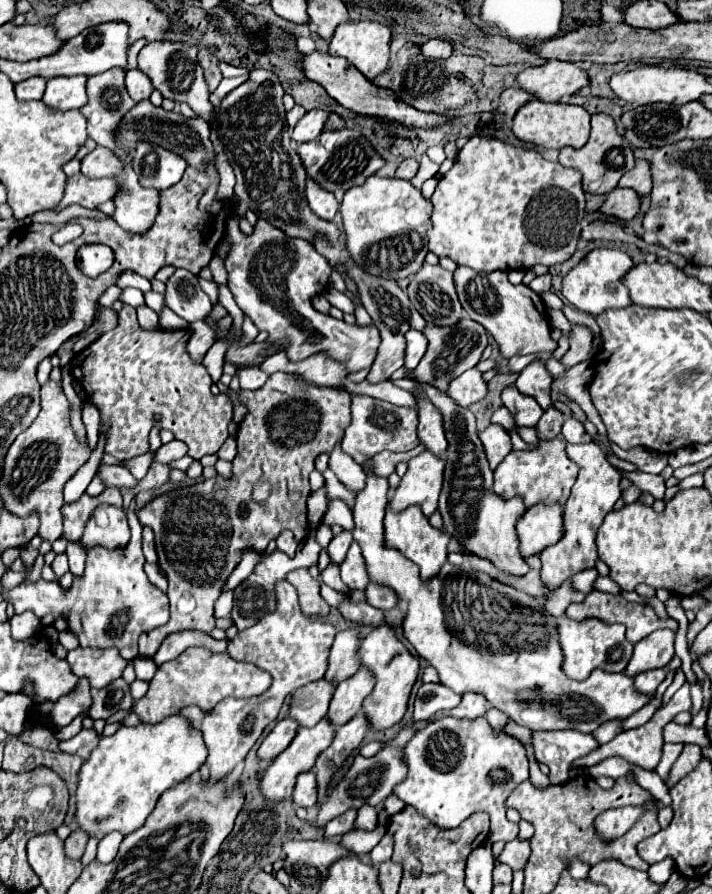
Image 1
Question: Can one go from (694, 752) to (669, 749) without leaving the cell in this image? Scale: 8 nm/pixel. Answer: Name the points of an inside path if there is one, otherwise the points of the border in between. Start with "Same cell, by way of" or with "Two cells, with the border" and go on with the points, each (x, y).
Two cells, with the border (665, 780), (667, 779), (668, 773), (670, 772), (672, 765), (680, 756), (680, 753), (682, 753), (684, 744)

